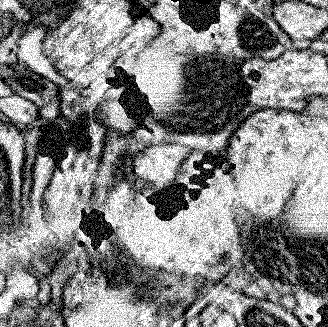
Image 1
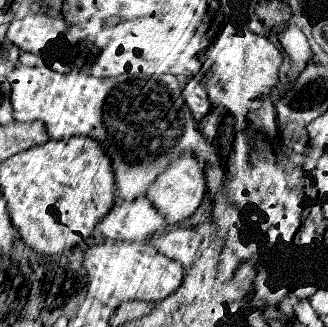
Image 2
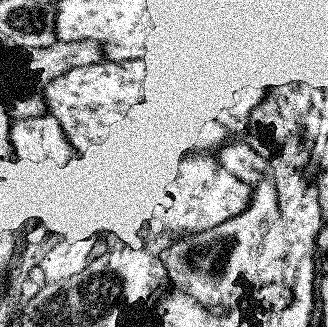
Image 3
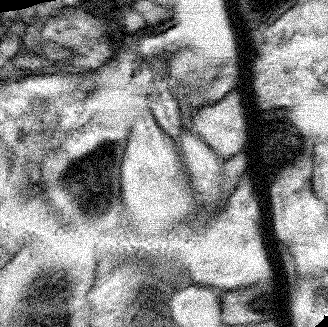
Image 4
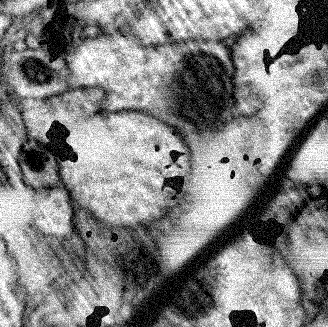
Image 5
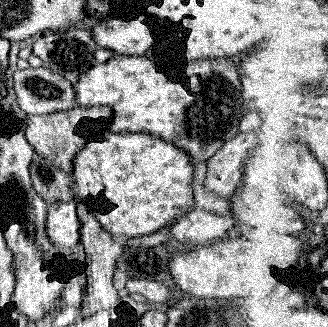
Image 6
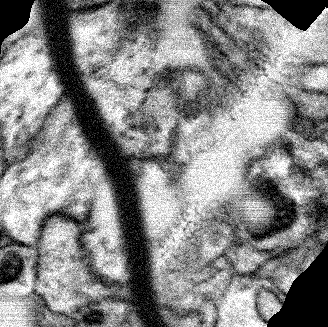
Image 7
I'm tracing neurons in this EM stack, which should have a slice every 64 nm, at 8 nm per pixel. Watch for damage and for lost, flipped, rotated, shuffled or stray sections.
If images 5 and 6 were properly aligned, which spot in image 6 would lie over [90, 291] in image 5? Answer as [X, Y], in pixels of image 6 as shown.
[82, 287]

